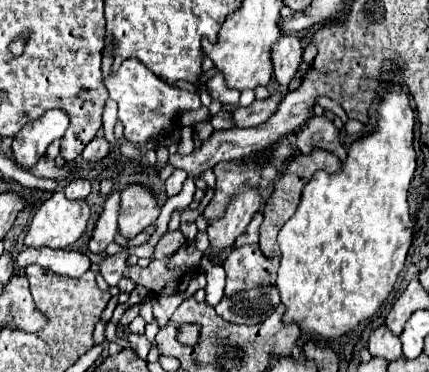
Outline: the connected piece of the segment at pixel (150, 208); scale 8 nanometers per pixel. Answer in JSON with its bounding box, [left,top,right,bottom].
[118,184,160,240]

